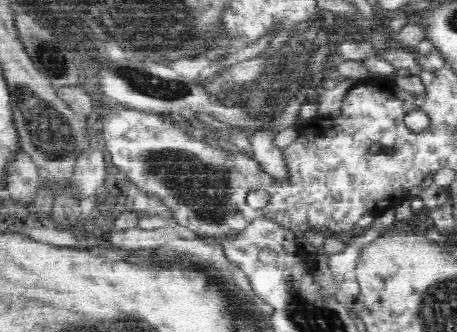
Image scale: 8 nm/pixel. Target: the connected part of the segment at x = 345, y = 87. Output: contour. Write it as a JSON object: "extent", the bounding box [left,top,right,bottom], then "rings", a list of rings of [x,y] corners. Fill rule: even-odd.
{"extent":[315,79,354,119],"rings":[[[324,79],[321,85],[315,88],[320,95],[318,114],[323,115],[323,118],[326,119],[338,118],[341,114],[344,97],[352,85],[354,85],[352,80]]]}

